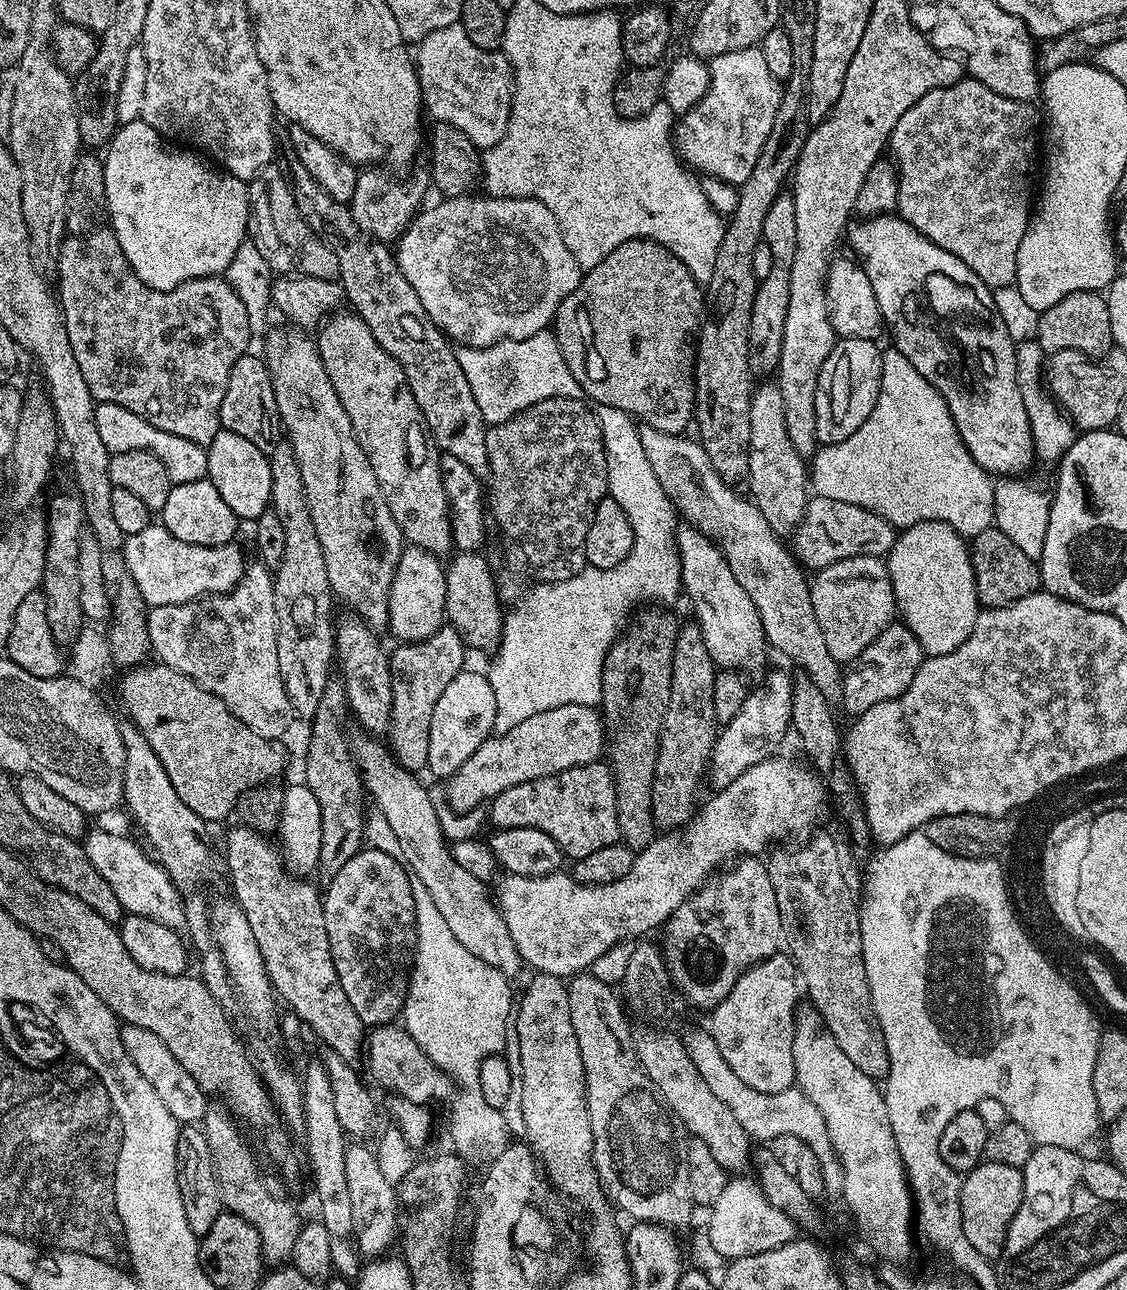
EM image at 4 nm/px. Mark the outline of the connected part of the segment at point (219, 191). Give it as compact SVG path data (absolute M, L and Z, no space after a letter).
M142 119L120 124L106 145L107 152L108 157L104 156L102 160L107 219L134 274L138 274L146 286L163 292L187 280L224 274L248 236L248 184L213 166L195 151L173 146Z

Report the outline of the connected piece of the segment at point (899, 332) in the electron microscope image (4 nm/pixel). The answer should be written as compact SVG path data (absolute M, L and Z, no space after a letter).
M877 214L868 219L857 219L847 225L846 240L847 243L852 243L854 251L860 252L859 259L870 278L870 286L874 286L874 298L878 298L878 306L882 310L882 318L887 331L889 333L892 331L891 343L902 354L906 354L906 358L910 358L914 370L918 370L918 374L922 374L922 378L926 378L926 382L930 382L930 386L934 386L938 390L938 394L944 396L946 406L954 418L954 426L958 426L958 434L962 438L966 450L970 450L970 454L978 462L978 466L982 466L996 478L1016 478L1024 474L1024 471L1031 466L1032 460L1034 461L1034 449L1026 406L1022 402L1022 390L1016 381L1018 344L1017 341L1012 341L1012 336L1008 333L1007 322L996 313L996 300L992 297L995 296L993 289L989 288L986 282L982 282L982 278L978 278L978 274L974 274L974 270L970 270L970 266L966 266L966 262L962 262L962 258L954 258L954 254L950 254L950 250L942 250L942 246L930 242L930 238L926 238L921 232L914 230L914 226L910 226L910 222L906 222L899 214Z

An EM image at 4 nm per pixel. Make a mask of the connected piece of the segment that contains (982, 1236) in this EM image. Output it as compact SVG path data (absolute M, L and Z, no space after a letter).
M984 1160L963 1177L960 1186L962 1234L966 1234L966 1242L970 1242L970 1246L983 1260L999 1261L1010 1222L1014 1214L1018 1214L1023 1197L1024 1174L1014 1166L1002 1166L1002 1162Z

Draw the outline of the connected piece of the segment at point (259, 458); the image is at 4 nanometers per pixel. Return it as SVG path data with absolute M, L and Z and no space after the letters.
M221 430L214 434L214 442L207 448L208 474L206 479L222 494L230 510L234 510L237 521L254 522L269 511L272 502L272 475L270 474L269 453L258 450L246 438L233 432Z

